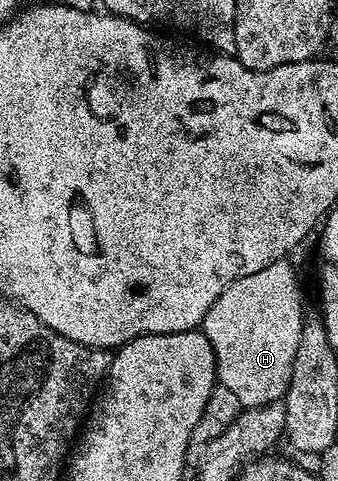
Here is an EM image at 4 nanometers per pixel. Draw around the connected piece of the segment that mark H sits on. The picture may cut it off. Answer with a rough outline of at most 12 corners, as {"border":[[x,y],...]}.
{"border":[[290,260],[230,282],[200,327],[242,408],[290,383],[302,290]]}

